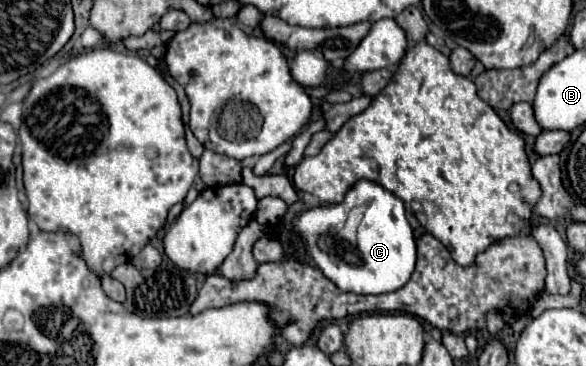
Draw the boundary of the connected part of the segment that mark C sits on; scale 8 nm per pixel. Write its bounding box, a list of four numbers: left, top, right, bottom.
[317,179,417,295]

